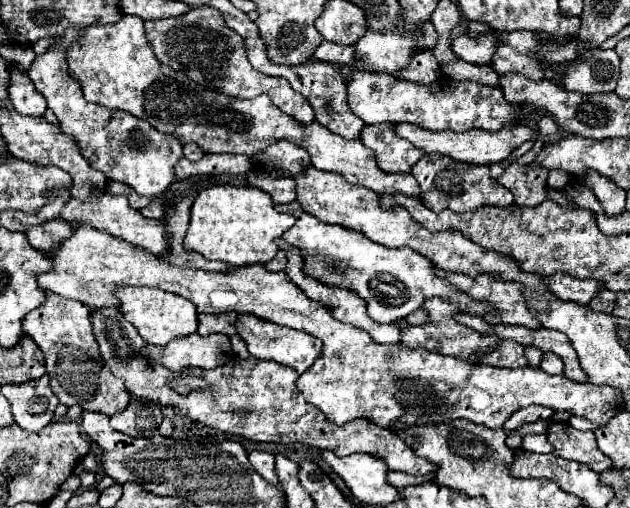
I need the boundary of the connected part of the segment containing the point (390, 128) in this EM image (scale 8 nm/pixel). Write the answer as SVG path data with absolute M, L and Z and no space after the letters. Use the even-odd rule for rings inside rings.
M388 123L366 125L360 139L376 153L378 167L386 173L410 173L412 165L426 155L408 141L396 137L394 125Z

